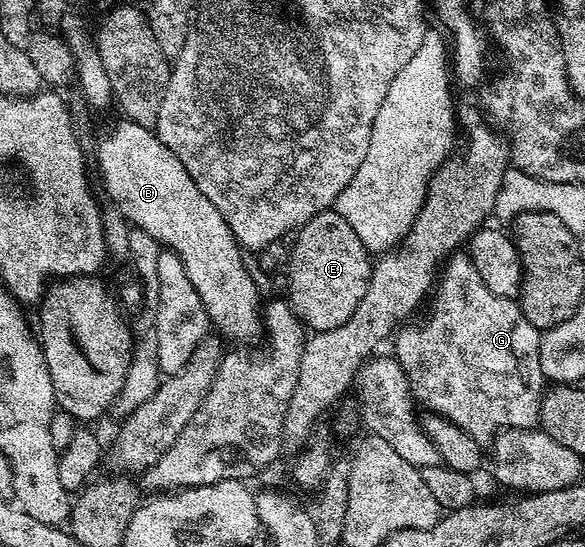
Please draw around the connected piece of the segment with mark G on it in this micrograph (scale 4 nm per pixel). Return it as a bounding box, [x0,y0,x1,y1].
[394,256,546,443]

